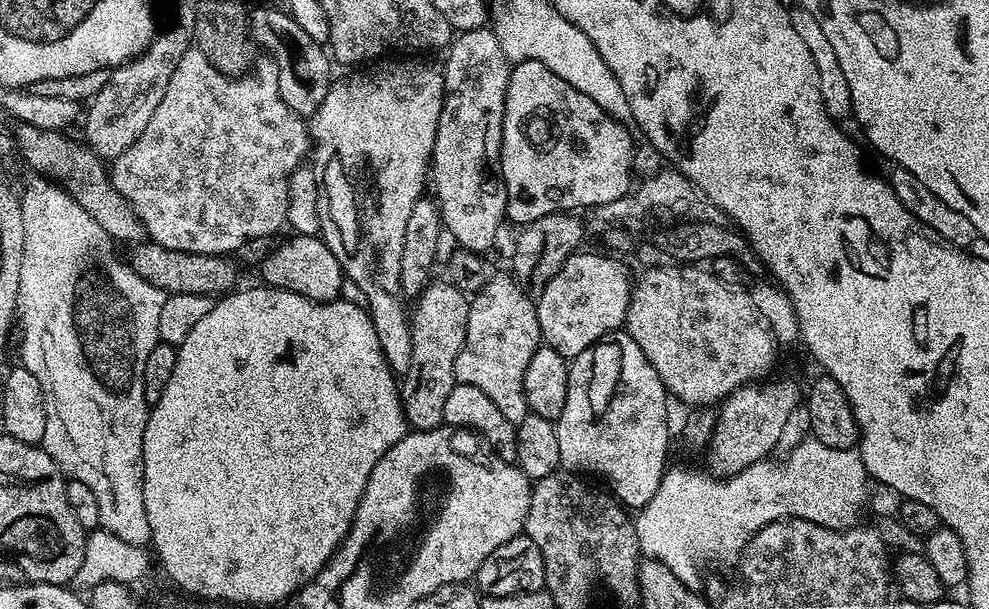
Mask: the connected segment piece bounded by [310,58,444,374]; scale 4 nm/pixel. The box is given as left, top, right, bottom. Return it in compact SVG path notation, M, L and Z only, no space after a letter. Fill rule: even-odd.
M388 58L375 66L365 67L363 70L352 70L349 76L333 79L326 92L326 98L318 106L318 110L310 118L310 167L314 170L314 178L318 182L318 218L320 219L320 231L318 233L325 246L338 258L340 268L343 270L347 283L353 284L364 295L363 303L366 311L372 317L372 325L378 334L378 342L384 351L384 361L393 373L402 374L410 366L410 350L412 349L412 325L409 313L404 312L405 301L400 291L400 270L402 268L402 241L406 235L406 222L410 219L410 210L414 210L414 202L422 199L426 181L430 176L432 151L434 150L434 138L438 130L438 118L442 114L444 105L444 74L439 67L432 64L423 64L423 59L408 58L412 60L400 60L404 58Z

